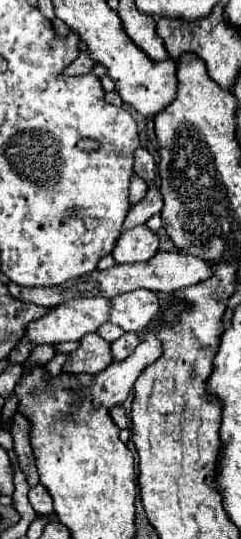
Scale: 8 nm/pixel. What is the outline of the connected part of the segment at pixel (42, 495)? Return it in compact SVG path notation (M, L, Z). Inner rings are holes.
M36 484L30 488L28 492L28 498L30 498L30 504L32 508L38 512L38 514L52 514L52 498L48 494L48 490L42 486L42 484Z

